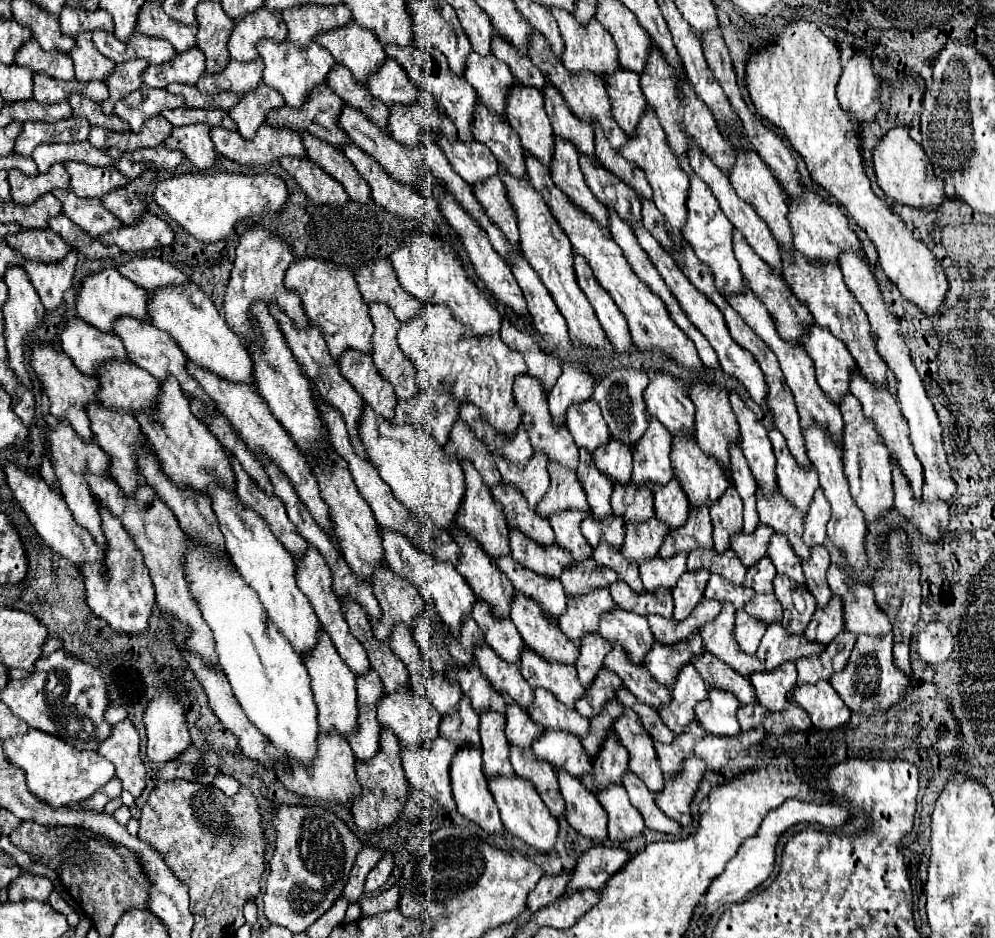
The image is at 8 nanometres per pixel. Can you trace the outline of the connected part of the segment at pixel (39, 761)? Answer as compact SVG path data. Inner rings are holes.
M30 729L24 737L6 739L4 751L12 759L12 763L24 769L28 789L36 797L40 797L40 801L48 801L48 805L52 805L54 809L88 799L94 791L104 787L116 773L114 765L108 763L98 751L80 751L54 735L34 729Z

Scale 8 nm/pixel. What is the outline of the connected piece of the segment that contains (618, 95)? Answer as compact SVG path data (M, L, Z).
M620 69L614 75L610 75L606 83L614 119L630 137L636 135L636 125L640 123L640 117L644 117L648 107L640 89L640 75Z

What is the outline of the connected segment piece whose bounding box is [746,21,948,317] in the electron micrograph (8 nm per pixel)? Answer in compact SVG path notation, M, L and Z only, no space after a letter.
M792 21L774 45L760 49L748 59L746 85L756 111L784 131L790 145L806 161L812 181L826 189L826 193L848 211L856 225L866 231L878 249L884 273L898 287L900 295L930 317L946 303L946 273L928 245L916 239L898 215L892 213L888 203L874 195L870 179L864 173L860 141L854 125L836 99L840 73L840 49L828 41L814 23Z

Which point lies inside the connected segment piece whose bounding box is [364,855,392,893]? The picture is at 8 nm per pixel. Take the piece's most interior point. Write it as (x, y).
(379, 875)

